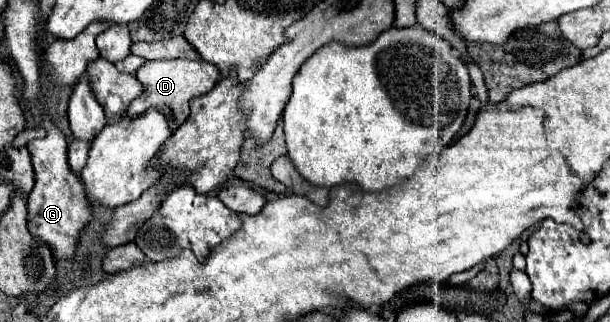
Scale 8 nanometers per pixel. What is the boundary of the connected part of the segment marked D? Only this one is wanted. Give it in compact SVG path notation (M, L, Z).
M164 59L164 61L146 61L138 73L138 81L144 85L144 93L134 99L128 107L128 115L136 117L148 109L162 109L168 121L172 121L172 129L178 129L190 115L190 101L194 97L206 95L218 81L220 71L216 65L208 61L190 61L190 59Z

